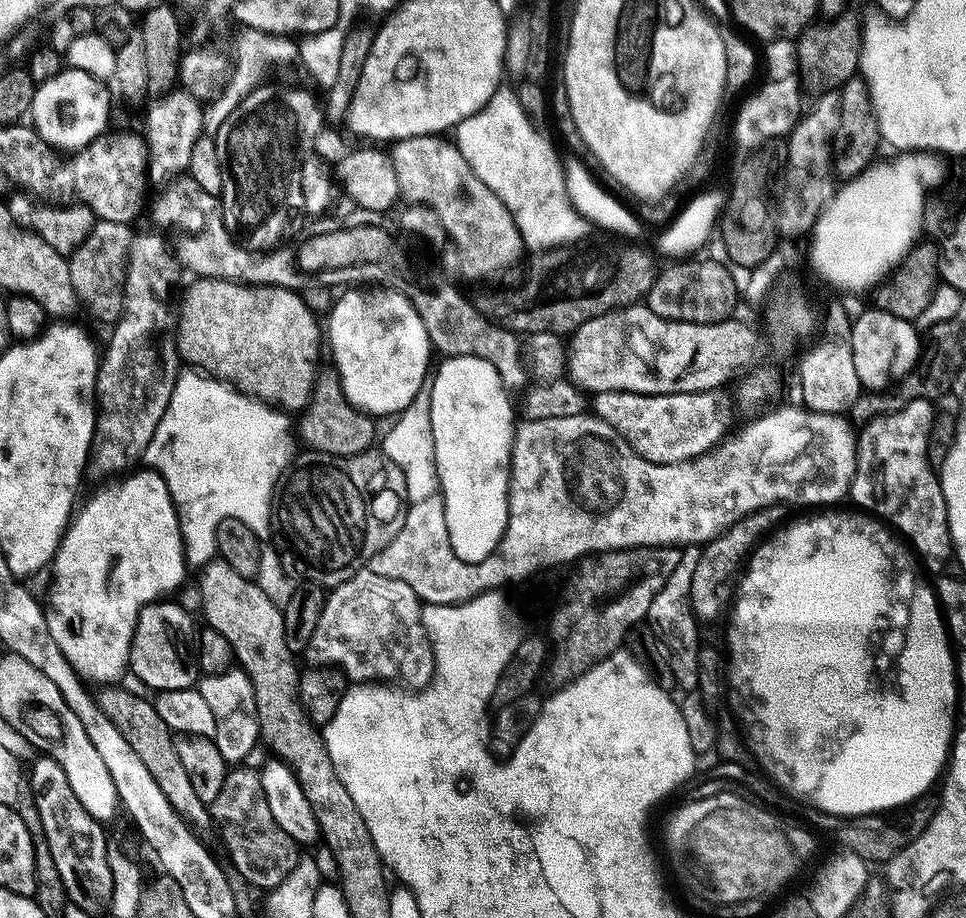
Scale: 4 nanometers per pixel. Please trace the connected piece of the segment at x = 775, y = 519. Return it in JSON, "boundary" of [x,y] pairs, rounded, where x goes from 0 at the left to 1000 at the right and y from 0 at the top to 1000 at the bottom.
{"boundary":[[[805,548],[777,558],[775,562],[760,569],[760,573],[756,573],[745,584],[739,585],[726,596],[723,617],[718,617],[718,630],[714,634],[716,666],[719,667],[722,676],[737,675],[753,658],[755,661],[764,636],[764,629],[768,623],[768,615],[777,607],[781,598],[788,592],[789,585],[798,581],[813,565],[812,553],[811,548]]]}

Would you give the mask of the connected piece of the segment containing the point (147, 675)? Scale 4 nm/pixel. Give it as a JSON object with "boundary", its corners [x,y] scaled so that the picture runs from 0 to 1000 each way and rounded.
{"boundary":[[[158,656],[145,666],[137,703],[133,709],[131,731],[138,732],[153,749],[175,754],[181,749],[197,749],[204,744],[205,724],[201,718],[201,684],[195,667],[186,658]]]}

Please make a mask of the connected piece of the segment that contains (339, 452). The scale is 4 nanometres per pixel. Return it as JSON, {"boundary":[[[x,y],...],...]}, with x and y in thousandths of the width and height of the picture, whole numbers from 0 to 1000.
{"boundary":[[[347,400],[332,404],[327,411],[327,422],[323,424],[323,435],[314,446],[308,475],[316,479],[320,489],[336,492],[343,497],[365,497],[380,492],[386,487],[385,478],[389,475],[386,454],[374,449],[358,434],[356,422],[352,418],[352,407]]]}

